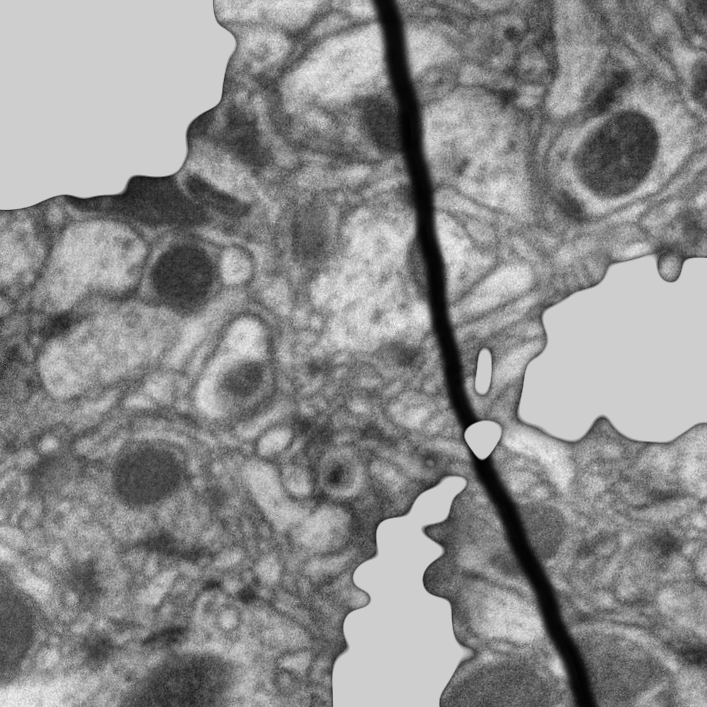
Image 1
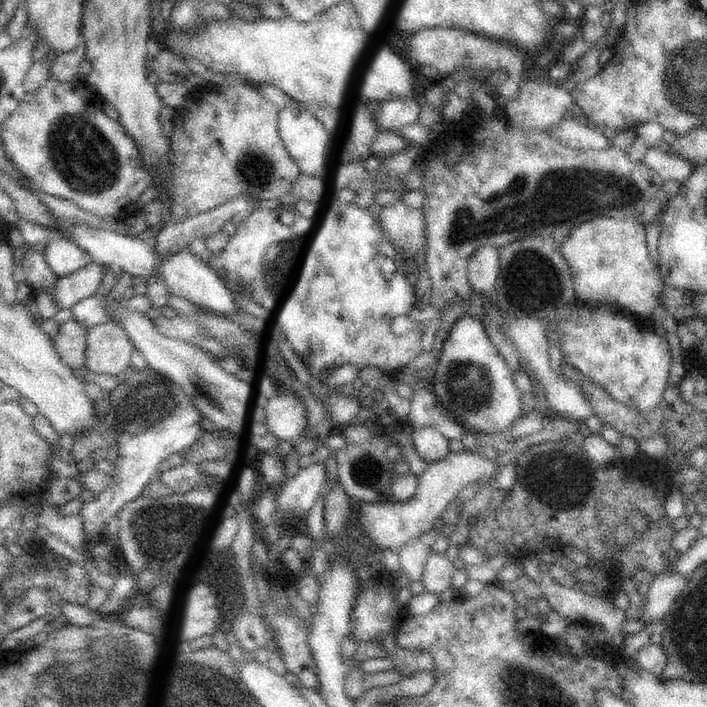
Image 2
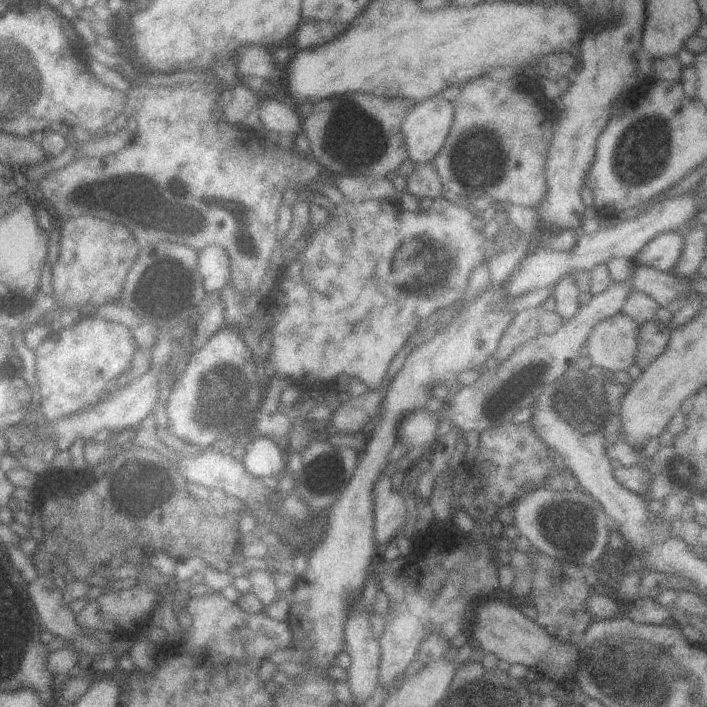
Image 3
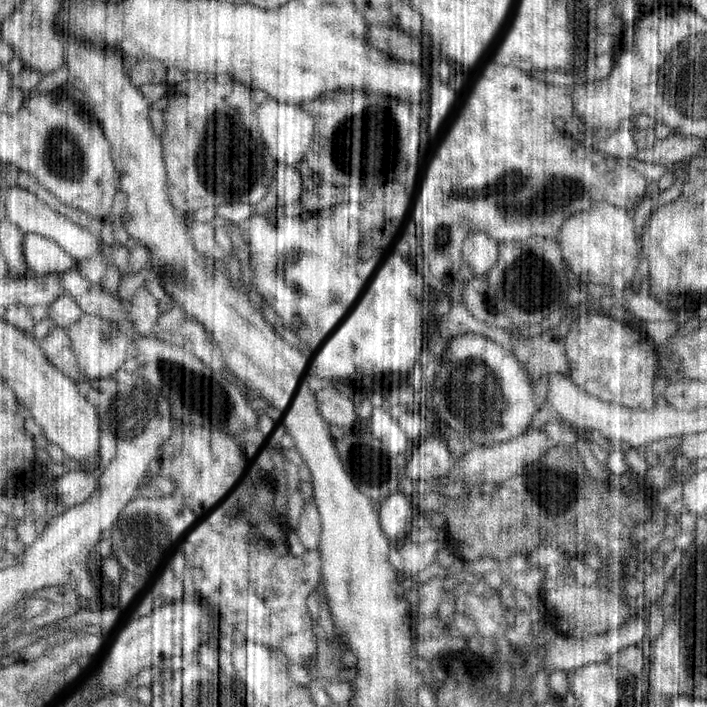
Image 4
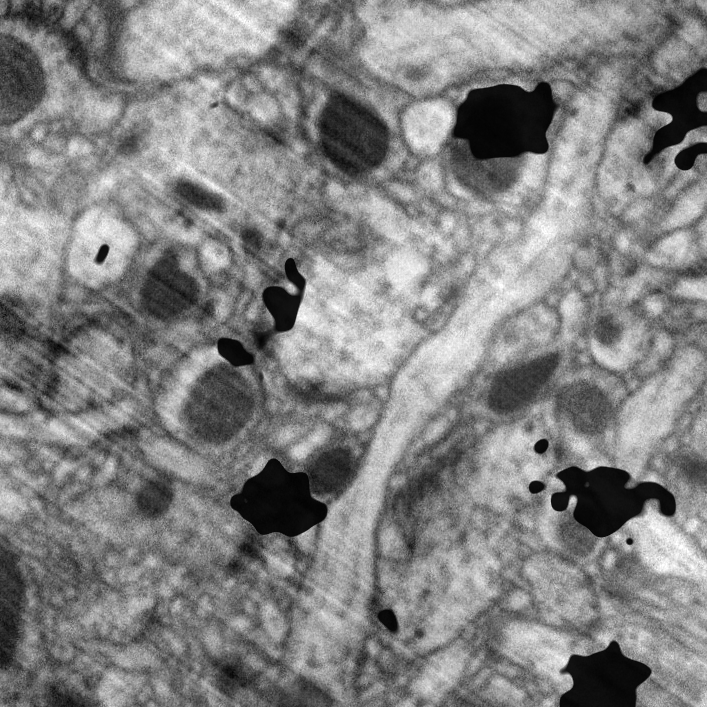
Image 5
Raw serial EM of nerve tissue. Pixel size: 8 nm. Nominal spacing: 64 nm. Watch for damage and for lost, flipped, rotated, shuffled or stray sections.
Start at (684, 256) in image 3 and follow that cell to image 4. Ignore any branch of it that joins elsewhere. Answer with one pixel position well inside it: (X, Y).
(10, 239)

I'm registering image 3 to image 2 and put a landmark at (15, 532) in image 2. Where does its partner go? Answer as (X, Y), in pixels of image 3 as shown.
(702, 528)

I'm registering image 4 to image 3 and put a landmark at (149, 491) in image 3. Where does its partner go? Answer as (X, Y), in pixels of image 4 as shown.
(549, 486)

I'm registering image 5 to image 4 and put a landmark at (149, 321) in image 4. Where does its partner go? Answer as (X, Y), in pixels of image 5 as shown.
(565, 316)

